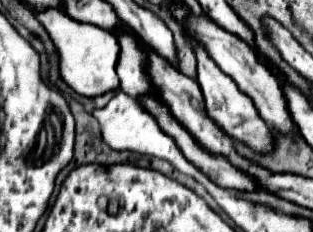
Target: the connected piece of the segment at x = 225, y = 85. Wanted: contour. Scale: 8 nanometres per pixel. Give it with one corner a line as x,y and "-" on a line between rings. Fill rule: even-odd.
189,40
189,44
193,46
193,52
197,56
197,82
201,86
201,92
205,96
205,106
207,106
207,114
235,140
247,142
251,148
255,148
257,152
269,152
271,150
271,132
267,128
267,124
261,120
259,112
255,112
255,106
251,104
249,96
243,96
239,92
239,88
235,88
235,82
223,74
219,70
219,66
211,60
211,56
207,56
207,50
203,48
203,44
199,44
197,40

